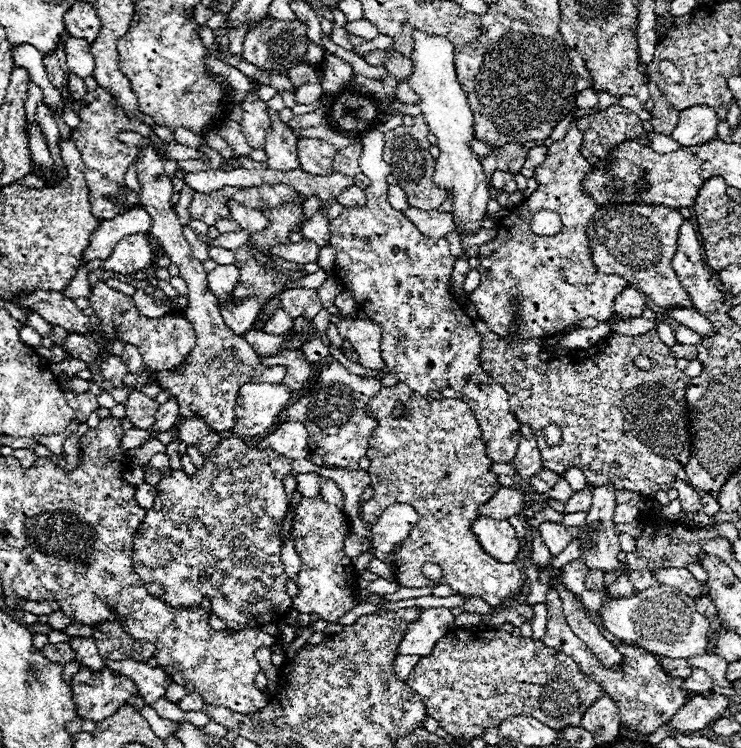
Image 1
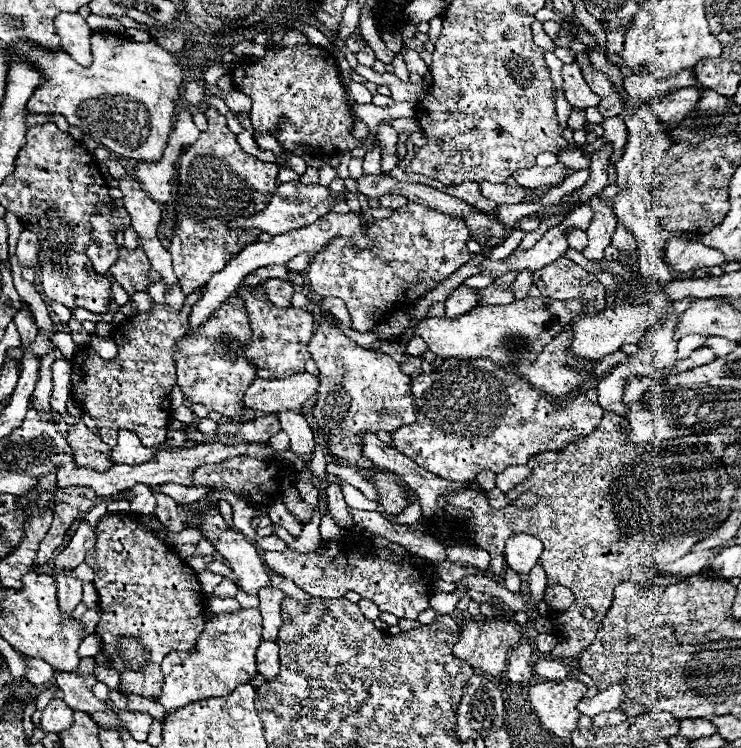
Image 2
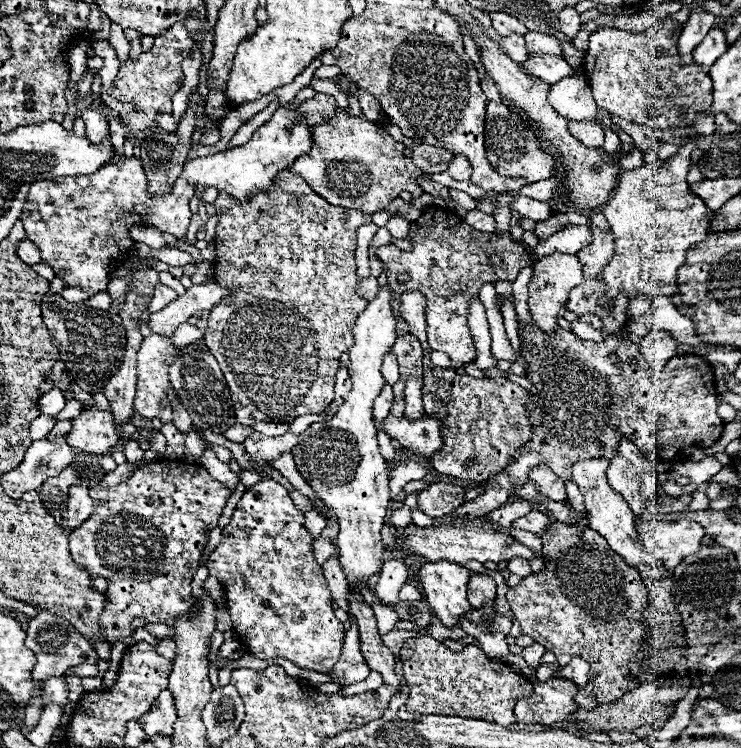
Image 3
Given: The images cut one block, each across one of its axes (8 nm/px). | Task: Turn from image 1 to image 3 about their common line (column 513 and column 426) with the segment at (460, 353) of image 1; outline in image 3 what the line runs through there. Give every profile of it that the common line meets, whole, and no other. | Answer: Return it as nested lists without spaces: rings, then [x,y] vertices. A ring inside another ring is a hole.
[[[422,414],[418,420],[408,420],[406,416],[388,416],[382,420],[382,428],[388,432],[388,436],[398,440],[416,458],[432,458],[442,450],[442,424],[444,420],[428,414]]]

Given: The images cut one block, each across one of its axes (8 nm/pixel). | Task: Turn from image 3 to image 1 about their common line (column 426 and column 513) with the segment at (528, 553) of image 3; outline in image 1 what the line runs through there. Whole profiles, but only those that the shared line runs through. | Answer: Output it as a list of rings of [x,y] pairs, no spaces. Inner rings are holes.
[[[480,516],[472,522],[472,532],[476,534],[480,546],[484,546],[492,558],[498,558],[498,562],[514,562],[520,552],[516,530],[506,520]]]

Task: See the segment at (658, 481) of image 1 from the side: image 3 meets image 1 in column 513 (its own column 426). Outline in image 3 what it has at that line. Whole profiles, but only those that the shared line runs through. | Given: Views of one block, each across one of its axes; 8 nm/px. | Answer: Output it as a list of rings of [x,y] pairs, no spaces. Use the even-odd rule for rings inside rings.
[[[404,292],[400,298],[400,316],[410,324],[410,332],[420,340],[424,349],[424,388],[422,388],[422,400],[424,400],[424,412],[426,414],[438,414],[442,410],[442,402],[446,402],[446,430],[442,430],[444,446],[438,454],[432,458],[432,466],[436,472],[444,476],[454,478],[466,478],[474,482],[484,482],[486,478],[492,478],[500,470],[508,466],[510,460],[518,456],[518,450],[534,436],[532,424],[528,418],[528,390],[506,380],[506,378],[474,378],[474,376],[460,376],[454,368],[438,368],[430,362],[432,350],[428,348],[426,333],[426,318],[424,318],[426,298],[420,292]]]

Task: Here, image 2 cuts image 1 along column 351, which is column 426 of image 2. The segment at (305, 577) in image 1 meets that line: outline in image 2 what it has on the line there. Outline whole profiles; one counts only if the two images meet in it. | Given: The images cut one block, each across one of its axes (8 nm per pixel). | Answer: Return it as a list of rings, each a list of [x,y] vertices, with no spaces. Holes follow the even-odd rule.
[[[272,524],[272,528],[274,534],[288,544],[288,548],[286,552],[264,552],[262,560],[272,572],[292,580],[306,594],[314,598],[342,598],[346,592],[358,592],[362,598],[372,600],[382,612],[390,612],[406,620],[416,620],[420,612],[430,608],[428,598],[434,588],[432,578],[436,568],[428,566],[428,560],[412,554],[398,556],[388,548],[366,546],[366,540],[356,536],[346,540],[322,540],[314,552],[302,554],[290,548],[296,538],[288,534],[286,528],[276,524]]]

